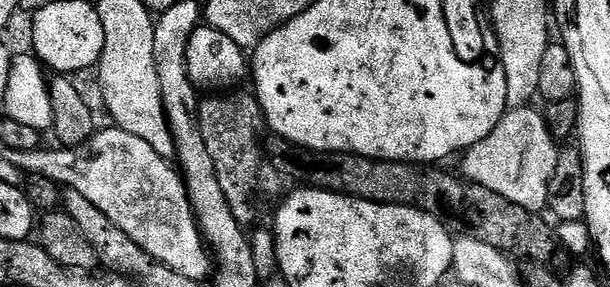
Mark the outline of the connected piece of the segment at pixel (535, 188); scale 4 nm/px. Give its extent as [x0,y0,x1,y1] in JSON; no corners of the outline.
[459,105,558,213]

